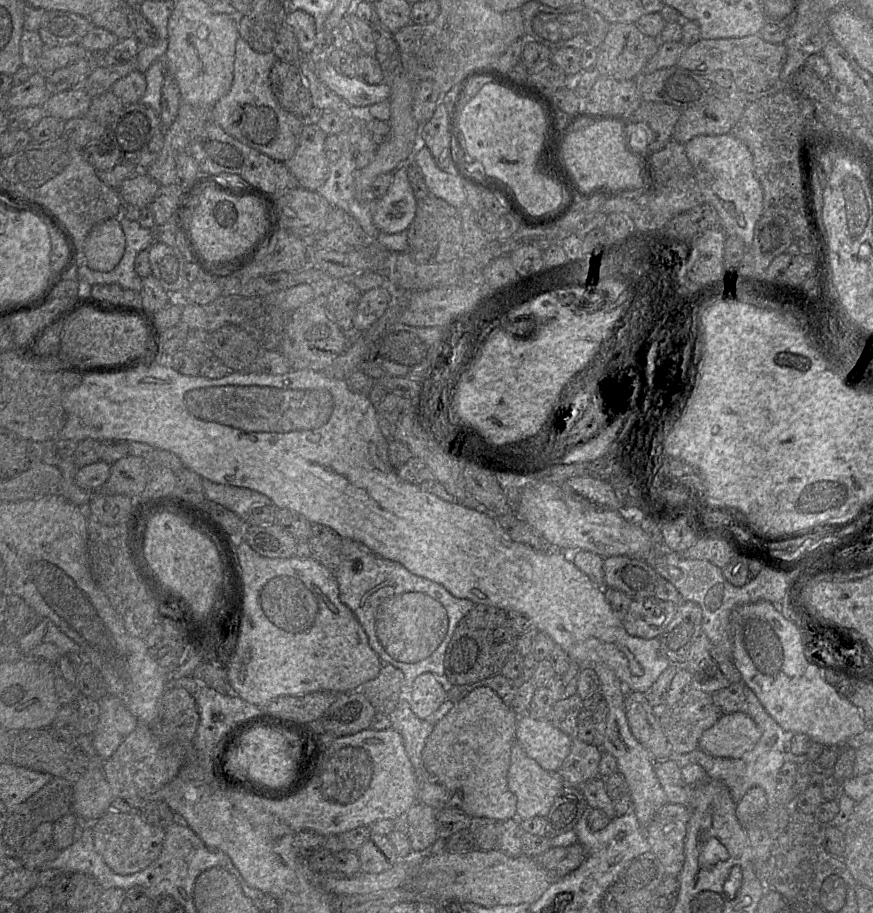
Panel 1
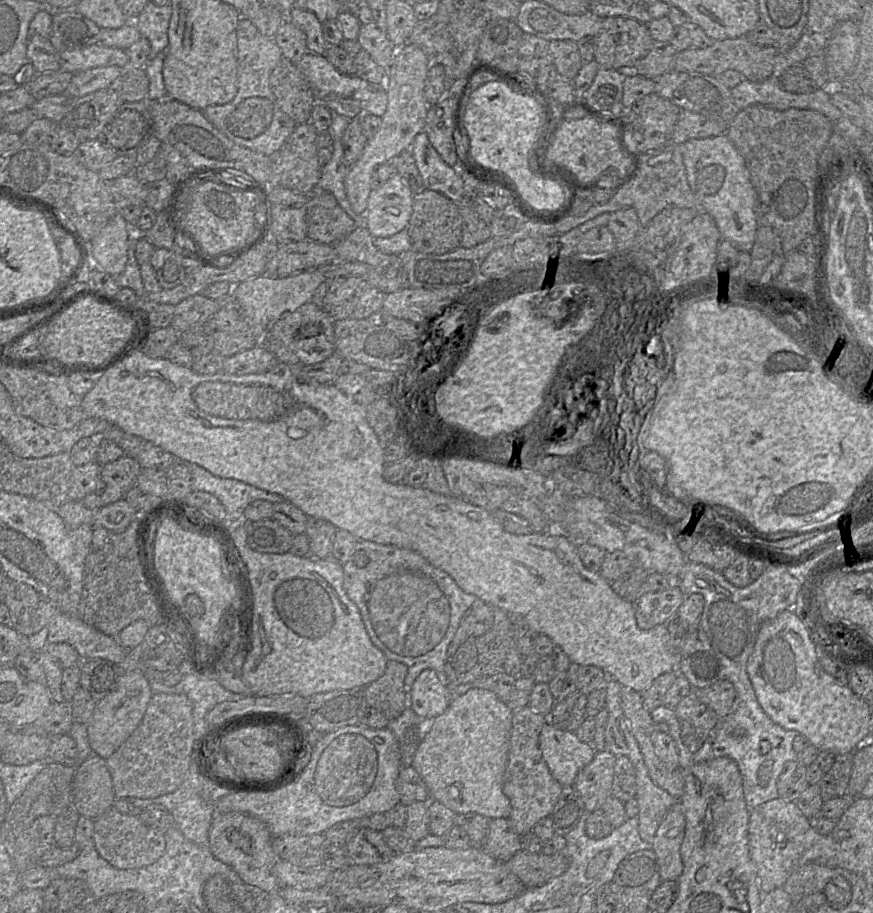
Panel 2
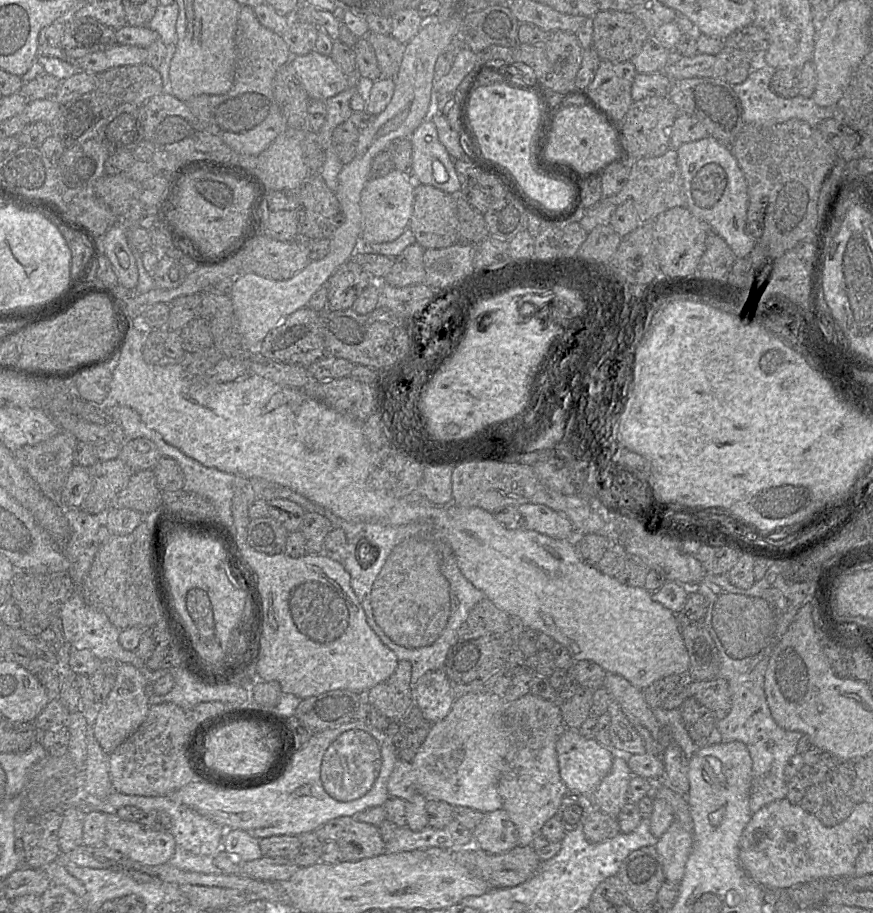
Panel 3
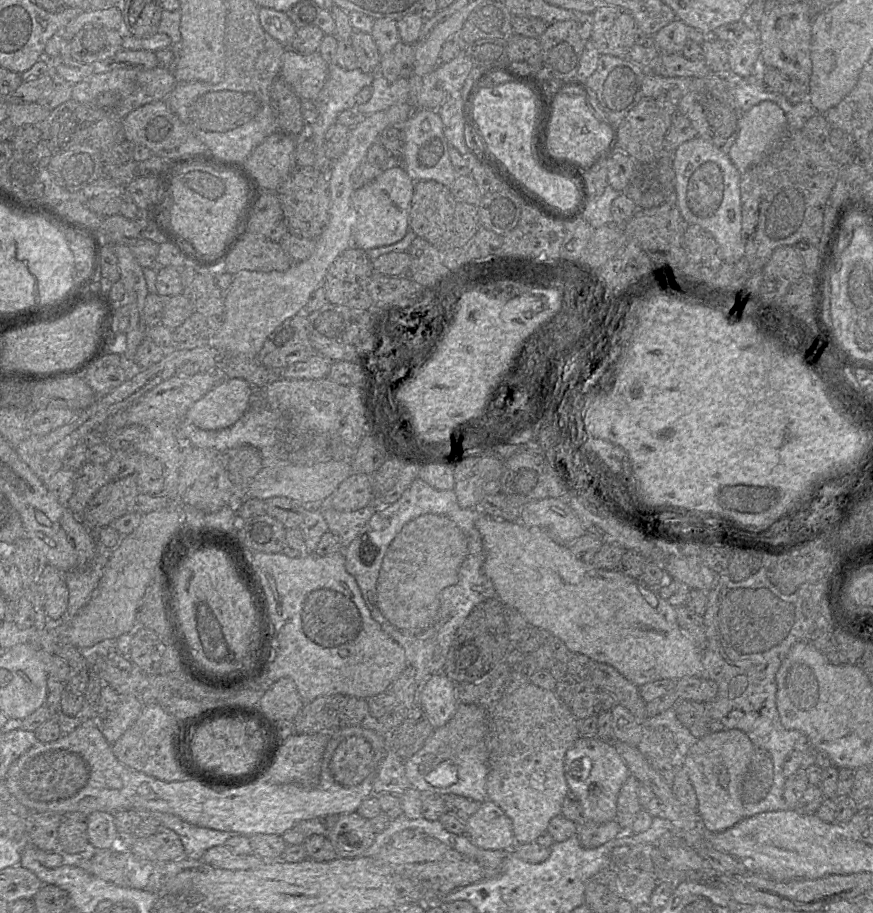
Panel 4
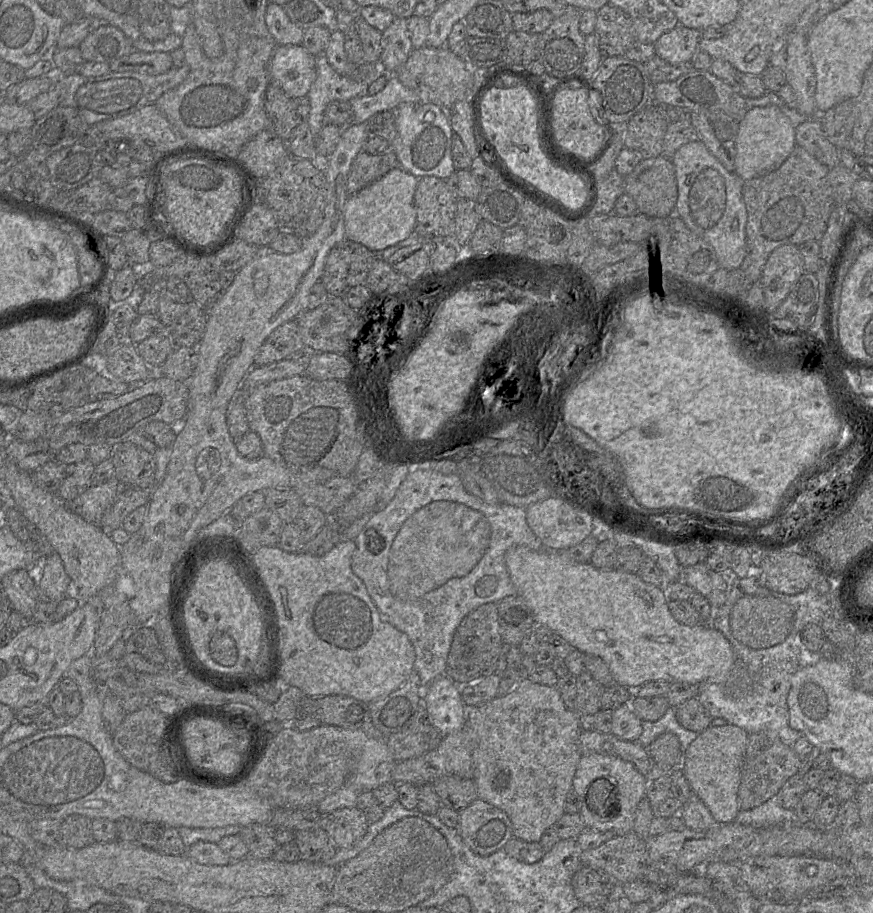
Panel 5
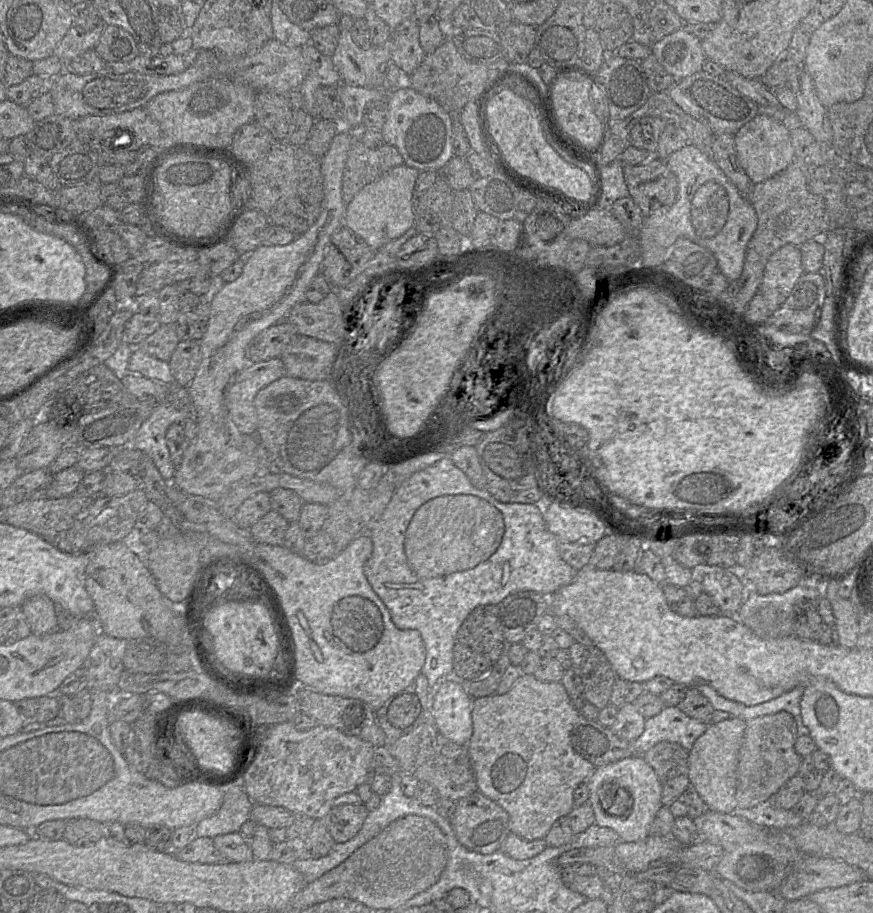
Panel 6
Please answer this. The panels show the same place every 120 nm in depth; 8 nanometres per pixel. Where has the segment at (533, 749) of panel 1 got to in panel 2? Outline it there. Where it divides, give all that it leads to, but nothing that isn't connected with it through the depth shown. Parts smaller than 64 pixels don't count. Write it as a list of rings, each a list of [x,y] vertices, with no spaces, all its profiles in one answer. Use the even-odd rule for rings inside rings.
[[[550,721],[540,732],[539,748],[551,775],[562,786],[573,786],[578,773],[597,752],[592,744],[582,742],[575,732],[562,730]]]

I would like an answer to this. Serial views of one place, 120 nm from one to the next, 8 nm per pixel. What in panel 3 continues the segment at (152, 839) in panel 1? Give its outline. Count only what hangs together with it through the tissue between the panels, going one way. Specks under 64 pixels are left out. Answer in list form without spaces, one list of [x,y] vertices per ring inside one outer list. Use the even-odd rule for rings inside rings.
[[[115,814],[107,815],[104,846],[140,864],[168,864],[176,849],[175,839],[170,832],[150,831],[137,822],[123,820]]]

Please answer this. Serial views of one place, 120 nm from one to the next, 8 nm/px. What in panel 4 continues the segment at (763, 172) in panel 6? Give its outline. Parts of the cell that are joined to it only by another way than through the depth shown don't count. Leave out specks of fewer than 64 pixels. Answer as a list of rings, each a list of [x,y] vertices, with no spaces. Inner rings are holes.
[[[763,101],[742,113],[739,134],[731,146],[728,156],[740,173],[760,163],[788,132],[785,113],[775,103]]]

